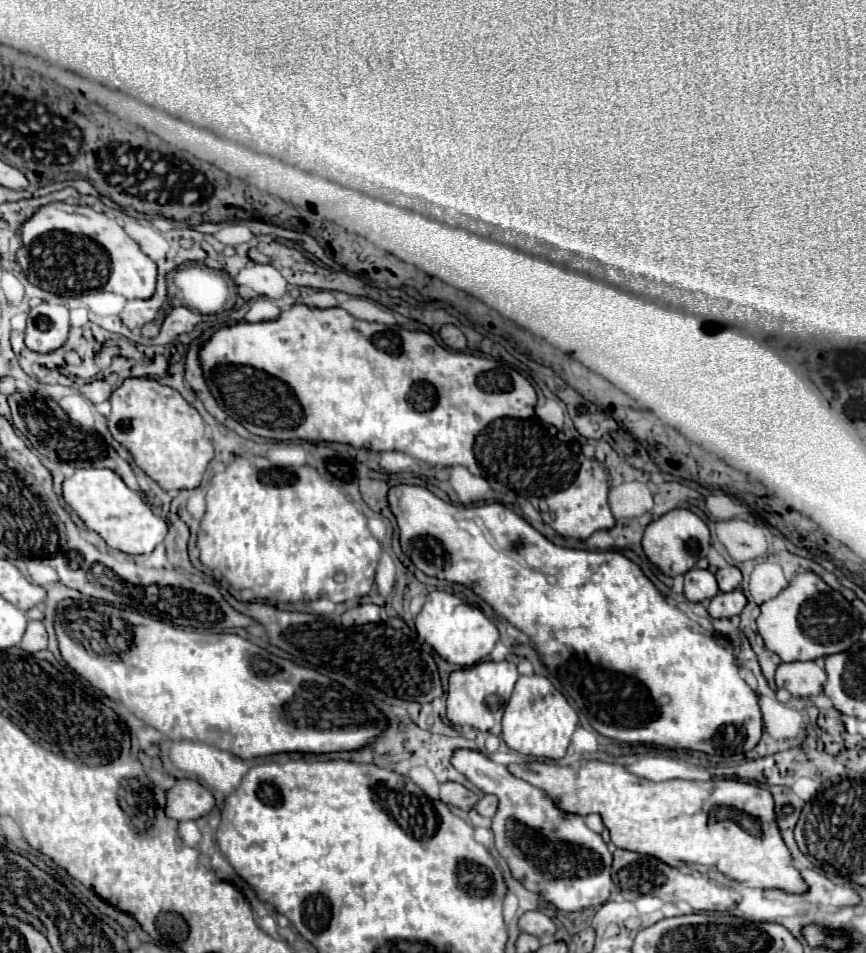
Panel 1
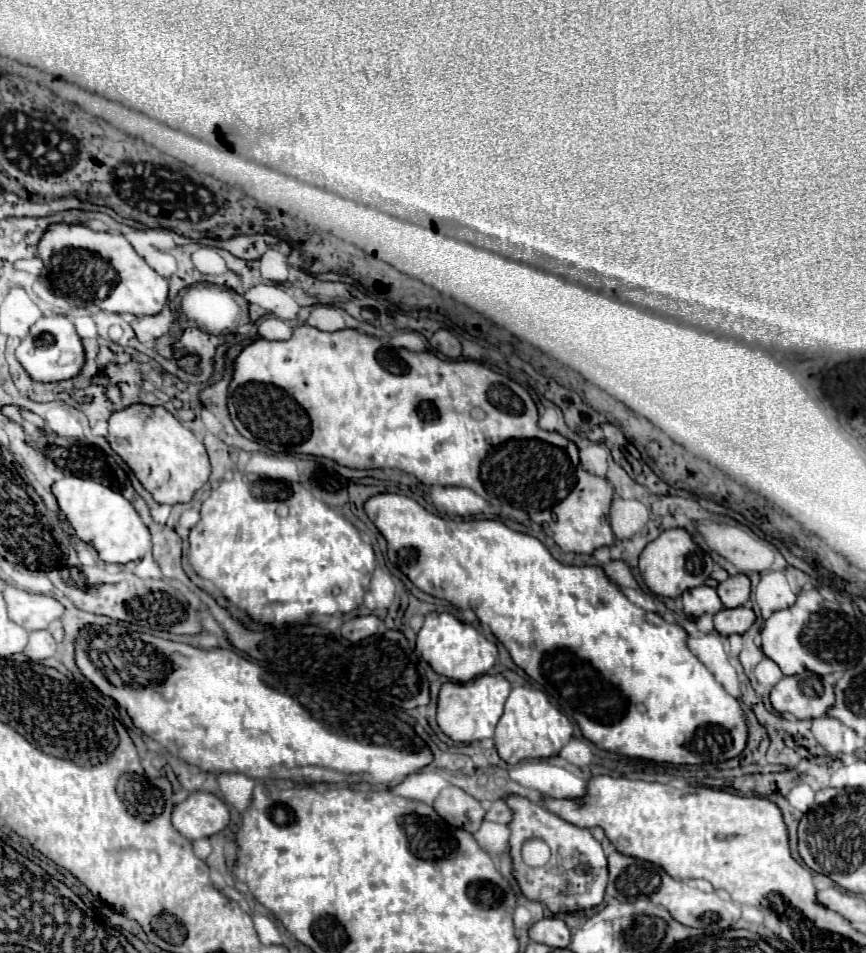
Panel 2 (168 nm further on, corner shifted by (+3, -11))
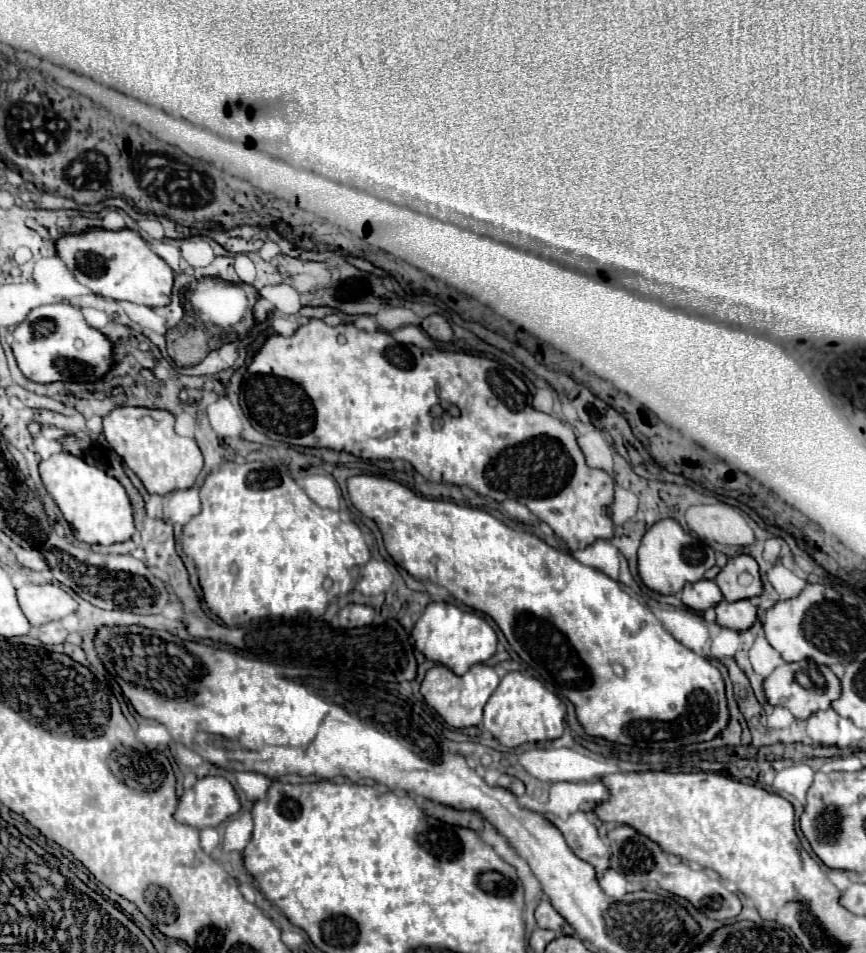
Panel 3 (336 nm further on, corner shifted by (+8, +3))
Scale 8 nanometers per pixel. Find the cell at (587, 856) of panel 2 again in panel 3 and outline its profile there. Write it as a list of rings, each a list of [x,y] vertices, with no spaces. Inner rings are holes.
[[[575,812],[567,820],[557,816],[549,816],[551,822],[561,830],[569,848],[585,862],[593,864],[597,870],[597,878],[603,878],[605,870],[609,868],[609,846],[599,838],[595,824],[589,820],[585,812]]]

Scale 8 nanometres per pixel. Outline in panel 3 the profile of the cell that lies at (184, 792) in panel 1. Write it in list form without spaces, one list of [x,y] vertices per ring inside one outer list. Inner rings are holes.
[[[207,776],[179,798],[175,820],[193,828],[215,828],[241,810],[231,782],[221,776]]]

